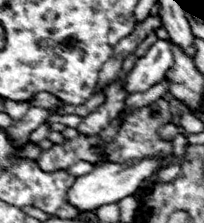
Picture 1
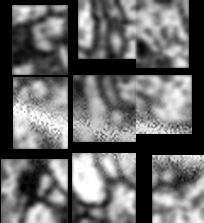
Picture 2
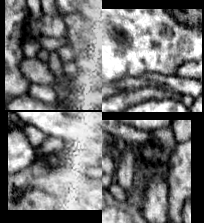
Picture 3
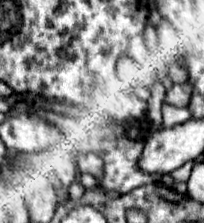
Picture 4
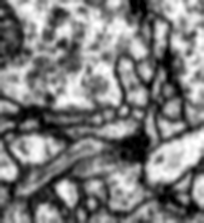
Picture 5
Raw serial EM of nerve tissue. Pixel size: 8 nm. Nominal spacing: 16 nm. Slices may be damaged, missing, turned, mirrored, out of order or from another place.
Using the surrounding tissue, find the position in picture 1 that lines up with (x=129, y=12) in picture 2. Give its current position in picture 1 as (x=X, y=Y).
(x=113, y=37)

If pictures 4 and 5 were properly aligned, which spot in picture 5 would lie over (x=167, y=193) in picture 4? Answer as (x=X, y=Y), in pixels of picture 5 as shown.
(x=171, y=206)

